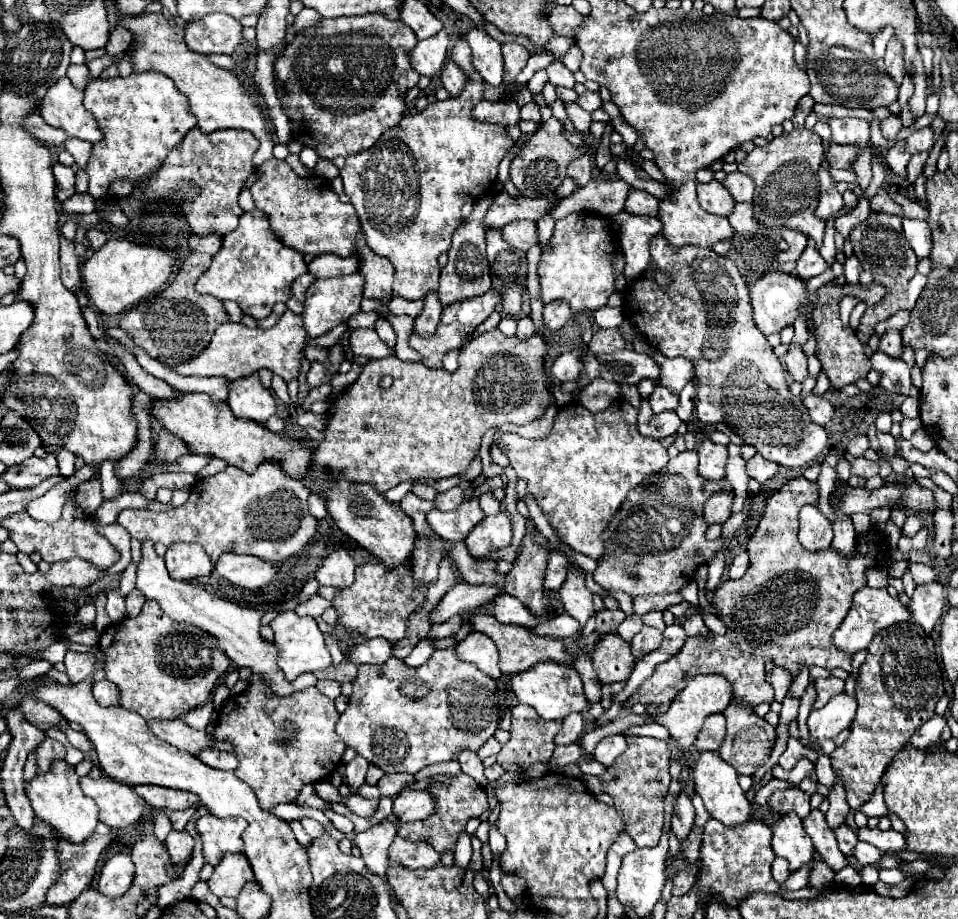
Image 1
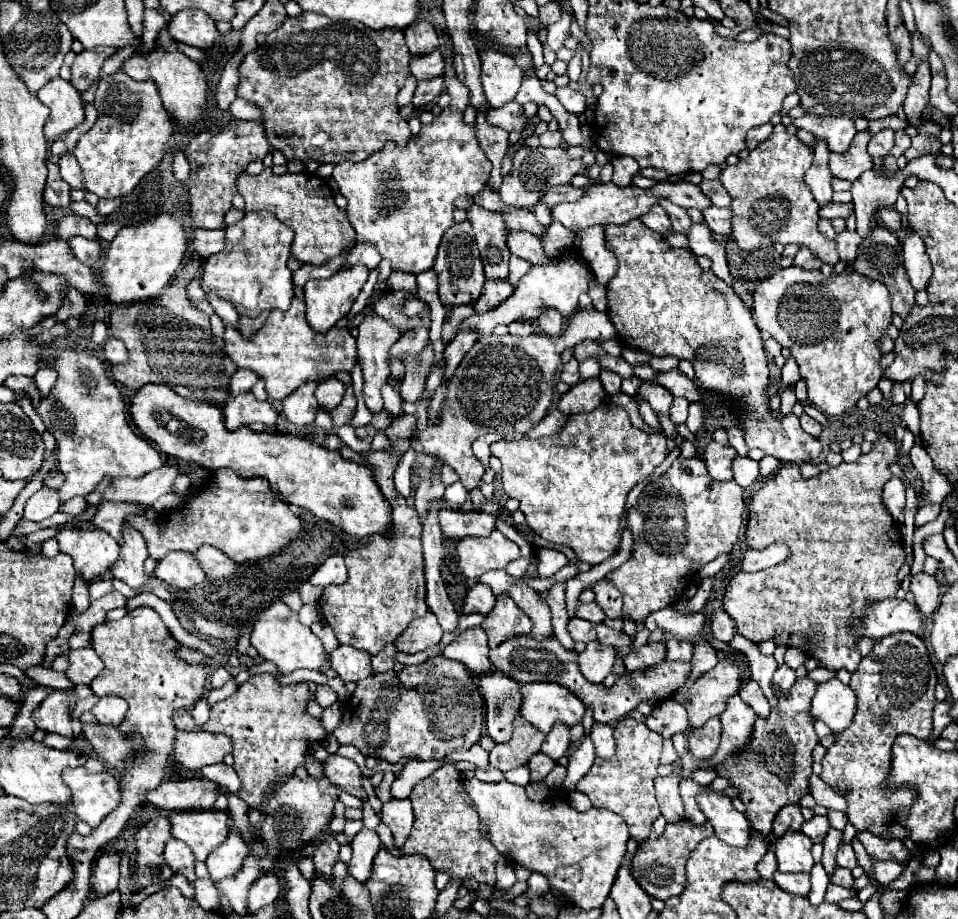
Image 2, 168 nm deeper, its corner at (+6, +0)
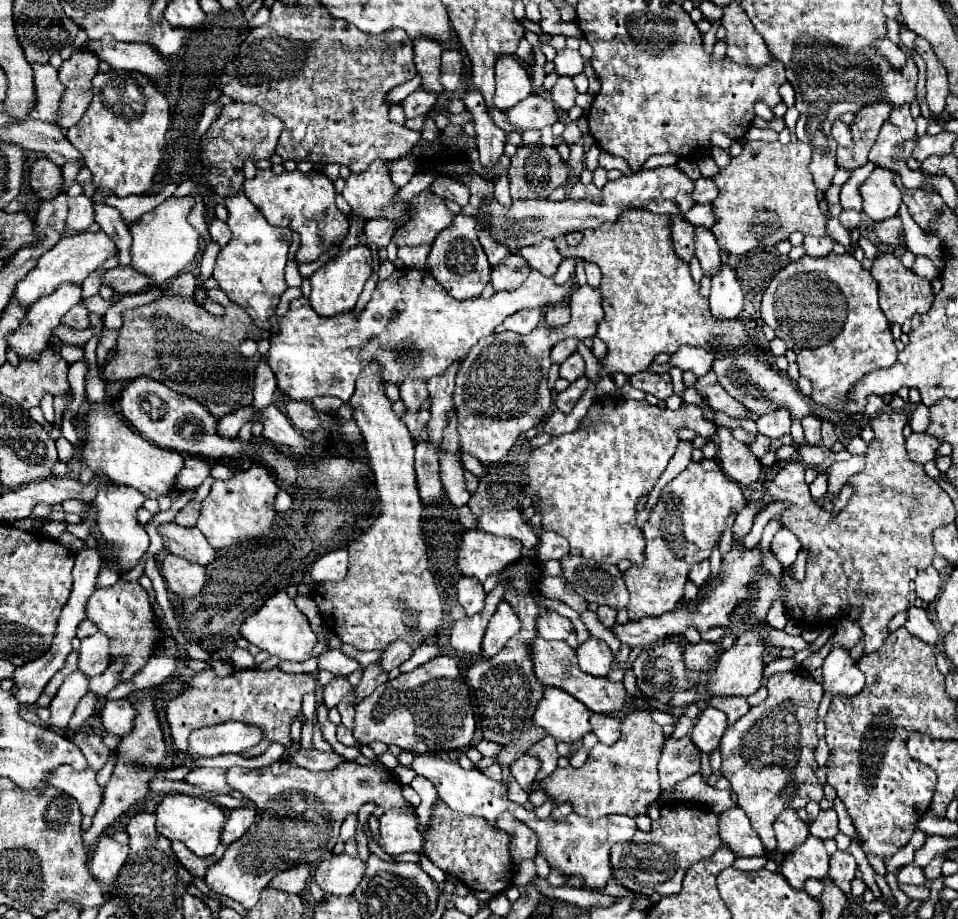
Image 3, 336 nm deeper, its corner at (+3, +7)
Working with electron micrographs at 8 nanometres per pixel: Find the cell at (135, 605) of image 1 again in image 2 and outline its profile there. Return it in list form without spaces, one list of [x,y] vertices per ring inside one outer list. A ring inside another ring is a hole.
[[[138,593],[136,597],[128,599],[128,603],[126,603],[126,609],[128,609],[128,611],[132,611],[132,609],[136,609],[136,607],[140,607],[140,605],[148,605],[148,607],[160,609],[162,601],[160,601],[156,595],[152,595],[152,593]]]

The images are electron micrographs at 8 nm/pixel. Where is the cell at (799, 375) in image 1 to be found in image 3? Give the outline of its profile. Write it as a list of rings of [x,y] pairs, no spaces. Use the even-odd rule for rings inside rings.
[[[779,410],[777,414],[769,414],[769,416],[757,420],[757,432],[771,438],[771,440],[779,440],[785,434],[789,434],[789,428],[791,428],[789,414],[785,414],[783,410]]]

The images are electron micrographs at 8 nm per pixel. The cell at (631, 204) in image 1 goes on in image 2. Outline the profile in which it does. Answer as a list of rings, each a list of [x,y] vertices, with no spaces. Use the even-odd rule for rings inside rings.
[[[654,205],[650,207],[648,213],[644,213],[642,217],[638,217],[644,225],[648,225],[652,231],[658,231],[658,233],[666,233],[668,229],[672,229],[670,225],[670,219],[666,215],[666,211],[660,207],[660,205]]]

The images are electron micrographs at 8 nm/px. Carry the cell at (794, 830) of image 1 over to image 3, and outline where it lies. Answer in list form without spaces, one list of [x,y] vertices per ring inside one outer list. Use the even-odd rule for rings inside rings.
[[[811,834],[793,854],[785,856],[781,864],[781,874],[797,890],[803,890],[809,878],[823,880],[827,870],[829,870],[829,854],[823,846],[823,840]]]

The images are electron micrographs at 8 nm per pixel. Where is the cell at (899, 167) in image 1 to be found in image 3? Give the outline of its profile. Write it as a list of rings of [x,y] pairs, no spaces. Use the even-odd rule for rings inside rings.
[[[903,104],[899,108],[893,108],[893,112],[889,116],[889,122],[895,124],[901,130],[901,134],[903,134],[905,140],[909,140],[909,138],[915,136],[915,120],[911,116],[909,104]]]

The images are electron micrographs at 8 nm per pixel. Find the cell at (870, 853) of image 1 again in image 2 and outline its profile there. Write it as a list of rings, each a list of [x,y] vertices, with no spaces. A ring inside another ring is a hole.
[[[870,857],[870,863],[872,863],[872,875],[874,875],[874,879],[880,881],[882,885],[898,879],[900,873],[904,871],[904,867],[900,863],[896,863],[896,861],[880,861],[876,857]]]

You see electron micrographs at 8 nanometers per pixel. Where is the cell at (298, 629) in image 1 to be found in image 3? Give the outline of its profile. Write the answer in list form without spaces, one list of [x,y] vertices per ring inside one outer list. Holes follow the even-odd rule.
[[[285,590],[273,594],[255,614],[251,614],[241,624],[239,632],[249,644],[255,644],[257,648],[265,650],[269,656],[277,656],[281,660],[291,660],[291,662],[307,660],[311,656],[313,646],[317,644],[317,636],[313,634],[305,614],[297,610],[295,602],[287,596]]]

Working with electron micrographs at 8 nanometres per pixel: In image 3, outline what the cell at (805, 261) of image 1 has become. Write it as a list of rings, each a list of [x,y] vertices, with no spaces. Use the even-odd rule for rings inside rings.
[[[805,236],[803,246],[805,246],[809,256],[827,256],[831,252],[831,248],[833,248],[833,240],[829,236],[821,236],[821,238]]]

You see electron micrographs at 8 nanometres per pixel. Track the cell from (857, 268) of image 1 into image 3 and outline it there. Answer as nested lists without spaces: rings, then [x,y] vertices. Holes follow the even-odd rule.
[[[843,210],[843,212],[839,214],[839,220],[841,220],[841,224],[843,224],[847,230],[853,230],[853,228],[859,226],[861,214],[859,214],[857,210]]]

